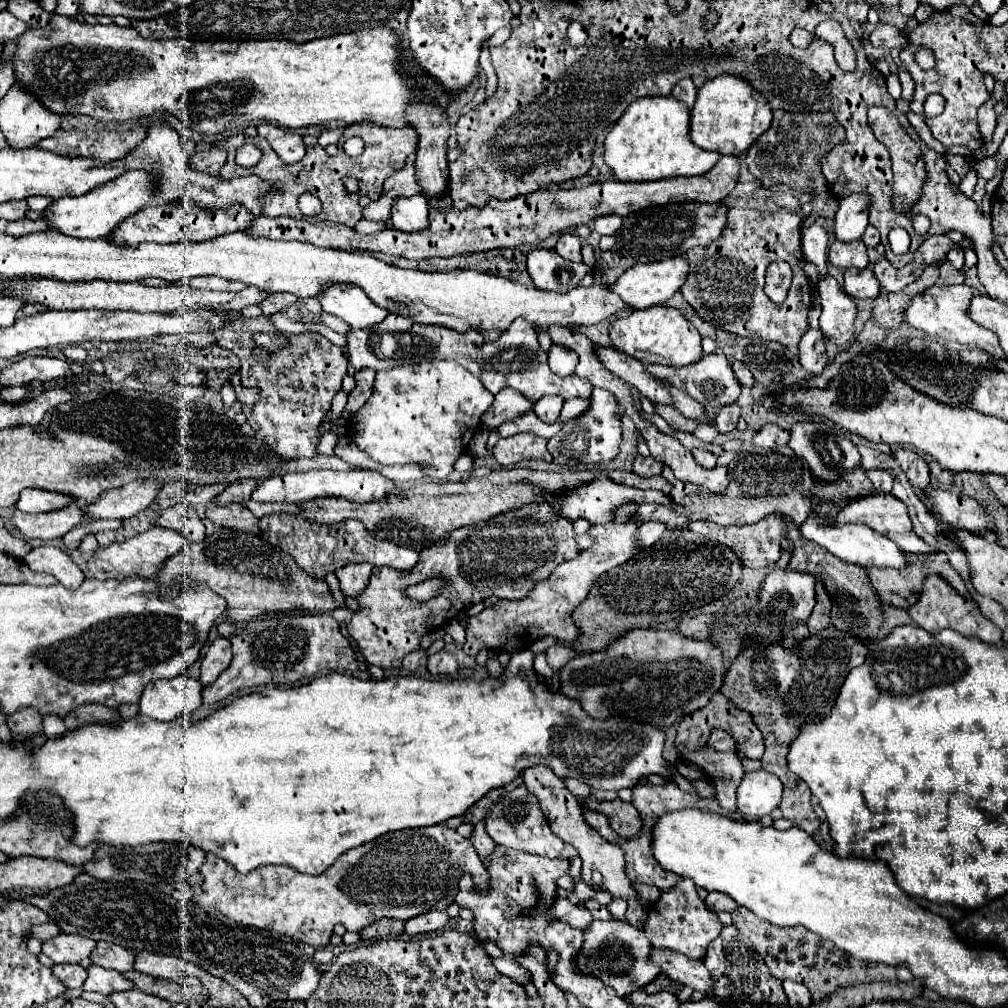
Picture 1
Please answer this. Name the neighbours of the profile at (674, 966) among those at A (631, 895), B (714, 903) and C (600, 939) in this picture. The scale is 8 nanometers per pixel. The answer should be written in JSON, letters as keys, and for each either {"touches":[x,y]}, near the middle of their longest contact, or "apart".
{"A":"apart","B":"apart","C":{"touches":[651,962]}}

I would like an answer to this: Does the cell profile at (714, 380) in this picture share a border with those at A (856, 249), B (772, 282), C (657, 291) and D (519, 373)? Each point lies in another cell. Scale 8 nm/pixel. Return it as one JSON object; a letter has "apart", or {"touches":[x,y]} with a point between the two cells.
{"A":"apart","B":"apart","C":"apart","D":"apart"}

